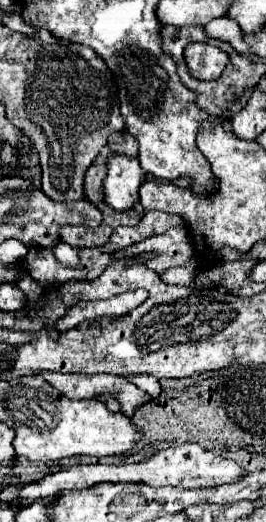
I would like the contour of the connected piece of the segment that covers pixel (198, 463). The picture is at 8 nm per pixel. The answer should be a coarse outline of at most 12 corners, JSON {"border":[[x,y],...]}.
{"border":[[195,443],[145,463],[75,465],[21,489],[49,499],[97,483],[201,489],[243,479],[231,459]]}

